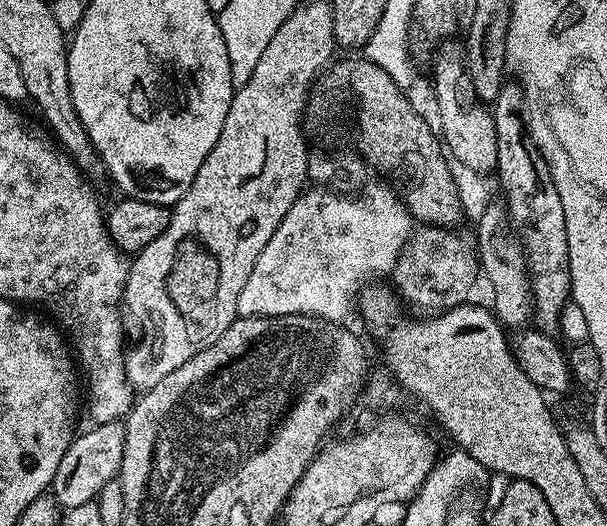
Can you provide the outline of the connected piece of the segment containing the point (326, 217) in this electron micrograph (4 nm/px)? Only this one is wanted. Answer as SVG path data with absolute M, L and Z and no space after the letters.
M374 182L366 185L362 194L340 194L330 190L307 190L302 196L297 198L297 202L293 202L293 206L289 210L289 214L285 214L285 218L281 222L281 226L277 226L277 230L273 230L273 238L269 238L269 242L265 242L265 250L261 250L257 263L253 266L253 274L249 274L249 282L245 282L245 286L241 289L241 298L237 298L237 313L239 316L315 316L318 320L330 320L332 322L343 322L350 312L356 307L357 301L364 288L368 287L372 282L379 282L382 276L390 277L398 262L399 256L406 247L413 233L413 221L411 212L407 209L407 205L403 203L402 195L390 183L374 184Z

